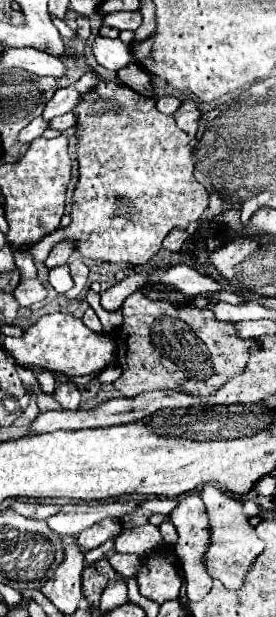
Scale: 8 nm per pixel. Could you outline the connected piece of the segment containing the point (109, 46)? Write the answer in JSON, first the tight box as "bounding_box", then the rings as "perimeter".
{"bounding_box":[93,36,133,72],"perimeter":[[[97,36],[93,42],[93,56],[100,65],[115,72],[127,66],[131,62],[129,58],[133,58],[129,54],[129,46],[123,44],[119,38],[111,40],[111,38],[101,38],[101,36]]]}

